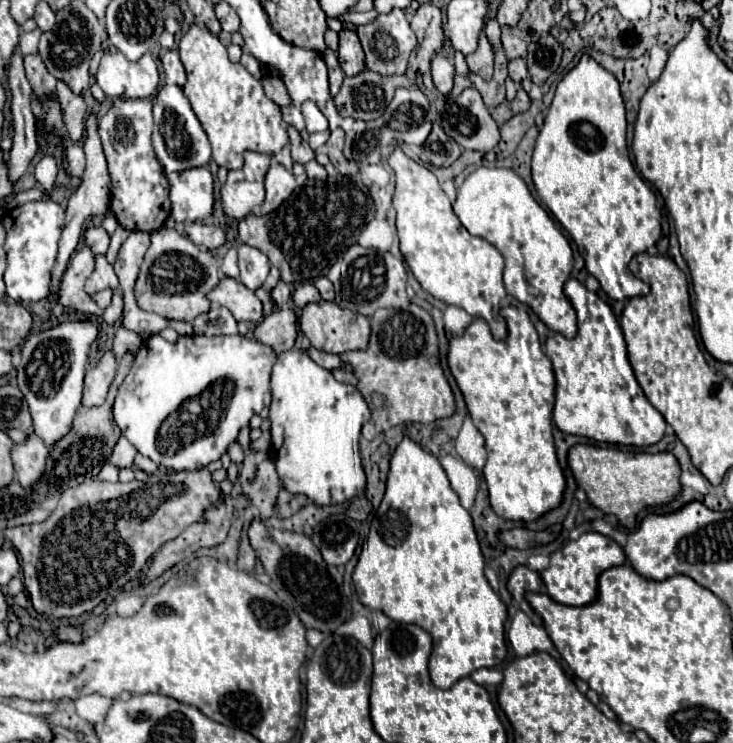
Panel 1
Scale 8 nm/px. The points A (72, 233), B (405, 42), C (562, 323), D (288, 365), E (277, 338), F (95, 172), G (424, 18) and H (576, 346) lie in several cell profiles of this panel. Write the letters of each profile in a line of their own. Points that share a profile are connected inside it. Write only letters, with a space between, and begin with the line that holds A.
A F
B
C
D
E
G
H

